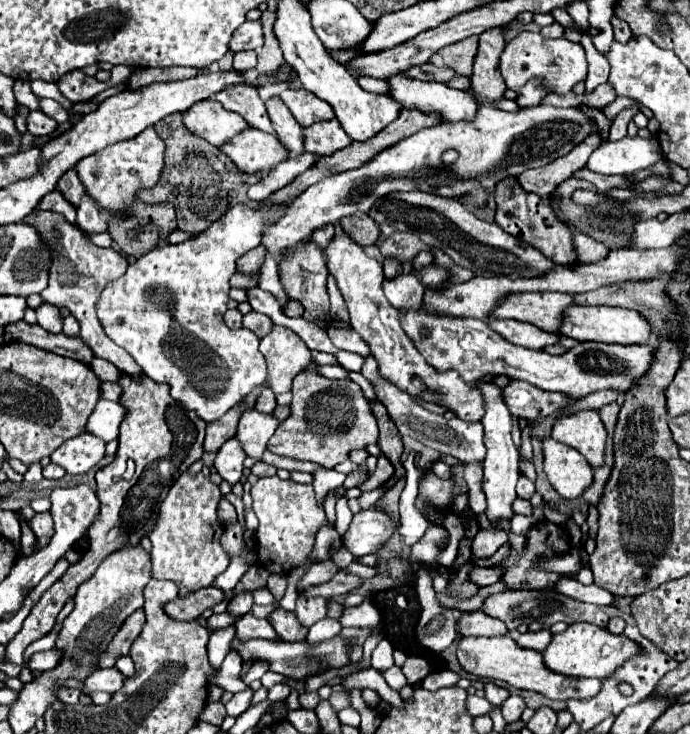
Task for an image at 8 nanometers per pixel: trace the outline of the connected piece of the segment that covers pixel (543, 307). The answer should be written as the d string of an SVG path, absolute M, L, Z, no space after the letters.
M515 293L491 311L491 315L533 323L543 331L557 333L563 325L563 315L571 305L575 305L575 299L567 293Z

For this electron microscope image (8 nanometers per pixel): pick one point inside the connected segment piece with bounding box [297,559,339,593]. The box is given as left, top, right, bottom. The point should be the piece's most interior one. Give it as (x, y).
(321, 572)

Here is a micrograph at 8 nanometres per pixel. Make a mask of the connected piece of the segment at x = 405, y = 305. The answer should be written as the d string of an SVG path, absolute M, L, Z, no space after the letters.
M409 263L403 265L403 273L391 281L383 283L385 297L397 311L407 311L407 309L417 309L423 303L423 283L415 273L411 273Z

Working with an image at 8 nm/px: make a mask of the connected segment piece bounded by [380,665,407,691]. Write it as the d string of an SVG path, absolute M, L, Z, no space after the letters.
M395 665L387 670L380 670L380 672L387 684L397 691L400 691L407 684L407 679L403 675L401 668Z

